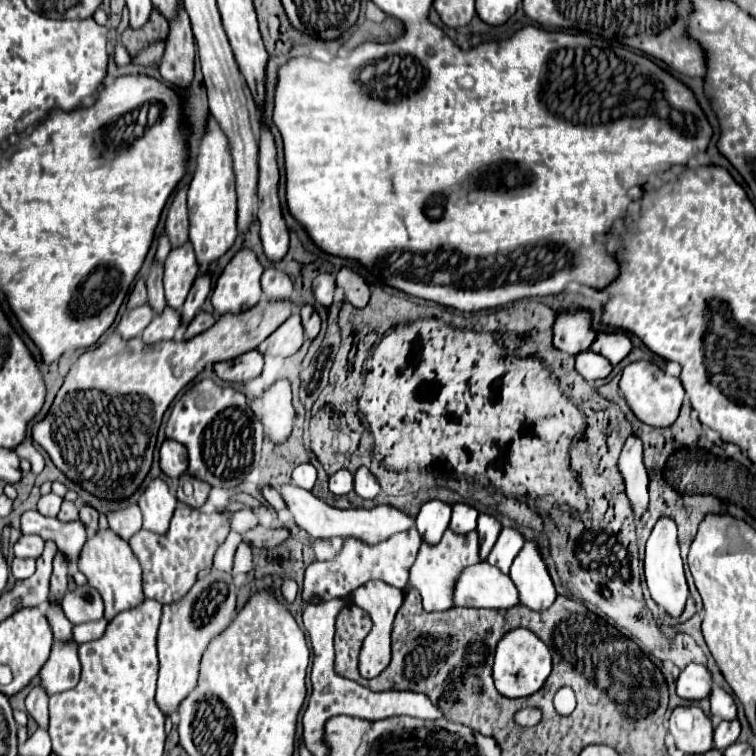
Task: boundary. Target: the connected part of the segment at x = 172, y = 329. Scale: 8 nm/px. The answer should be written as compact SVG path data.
M166 307L160 317L154 317L152 323L144 329L142 341L144 343L158 343L158 341L168 341L174 339L180 331L180 313Z

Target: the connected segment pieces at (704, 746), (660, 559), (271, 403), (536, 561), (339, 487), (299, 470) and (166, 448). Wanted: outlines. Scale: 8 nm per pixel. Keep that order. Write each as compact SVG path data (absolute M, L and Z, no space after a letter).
M676 707L670 715L670 733L686 755L702 755L712 749L712 723L700 707Z
M660 519L648 541L646 541L646 551L644 551L644 581L648 587L650 597L658 605L660 611L664 611L668 617L678 619L684 611L686 599L688 599L688 585L684 579L684 569L682 569L682 557L678 549L678 531L676 523L672 519Z
M276 381L262 395L262 407L258 409L258 415L262 417L264 429L272 443L282 443L292 431L294 407L290 403L290 397L292 395L288 381Z
M526 543L522 547L522 553L514 557L508 575L518 589L520 605L532 611L542 611L554 603L556 591L536 543Z
M340 469L336 471L332 477L330 477L330 491L338 497L344 497L348 495L350 491L354 491L354 477L350 471L346 469Z
M310 463L298 465L292 473L292 481L294 481L294 485L298 485L302 489L312 489L314 481L316 481L316 469Z
M164 441L160 449L160 467L166 477L178 479L186 473L188 461L186 461L186 449L176 441Z

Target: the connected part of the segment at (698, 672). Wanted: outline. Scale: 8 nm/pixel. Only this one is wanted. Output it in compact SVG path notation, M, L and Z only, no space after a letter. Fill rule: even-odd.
M690 663L676 679L676 695L682 699L706 699L710 695L710 673L706 665Z

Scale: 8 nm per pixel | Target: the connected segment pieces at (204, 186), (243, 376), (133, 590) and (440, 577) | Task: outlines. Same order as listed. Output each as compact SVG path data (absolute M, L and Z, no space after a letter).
M214 119L208 123L208 131L200 143L198 167L194 179L188 187L188 213L190 213L190 243L196 253L196 261L200 267L210 267L218 261L234 243L236 231L236 189L234 189L234 173L232 173L232 157L228 151L228 143L220 127Z
M248 351L232 361L214 365L214 373L218 375L218 379L238 385L260 377L262 369L264 369L264 357L258 351Z
M98 531L96 535L92 535L78 559L78 569L88 577L88 585L94 587L102 601L104 601L104 619L110 621L114 615L118 615L120 611L126 609L134 609L138 605L142 605L142 601L146 599L142 593L142 581L140 581L140 563L134 557L130 545L120 539L114 531Z
M446 529L444 537L436 545L424 543L418 551L418 557L414 561L414 567L410 567L410 577L406 587L402 587L402 593L410 593L410 589L416 589L422 595L423 608L426 611L444 611L452 607L452 585L460 573L462 567L478 563L478 535L476 531L470 531L468 535L456 535L450 529Z

